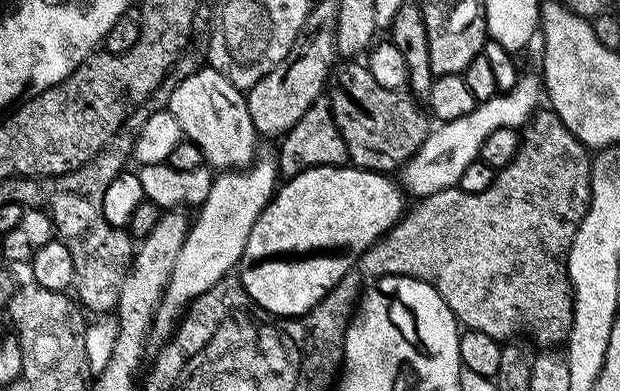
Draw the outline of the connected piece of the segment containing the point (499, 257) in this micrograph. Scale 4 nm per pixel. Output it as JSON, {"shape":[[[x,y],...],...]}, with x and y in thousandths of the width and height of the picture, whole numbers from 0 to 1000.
{"shape":[[[869,281],[861,289],[853,317],[840,330],[842,361],[832,384],[832,404],[819,414],[819,425],[802,432],[794,476],[774,496],[755,496],[739,478],[718,481],[703,496],[690,496],[679,504],[668,524],[656,529],[648,545],[647,563],[623,591],[603,627],[598,629],[585,655],[577,662],[576,693],[585,708],[608,711],[611,706],[663,706],[673,716],[681,716],[685,726],[694,726],[716,762],[723,793],[729,793],[734,818],[747,841],[760,839],[774,844],[774,854],[787,854],[787,864],[800,864],[806,875],[821,872],[834,849],[842,849],[850,839],[855,847],[853,867],[868,885],[900,885],[911,872],[919,836],[923,834],[923,803],[926,801],[926,739],[919,731],[919,706],[913,698],[913,668],[903,652],[905,639],[918,637],[919,621],[926,614],[926,601],[932,586],[932,573],[942,558],[942,547],[952,524],[952,412],[953,391],[945,371],[919,340],[916,322],[903,312],[900,294],[890,281]]]}

